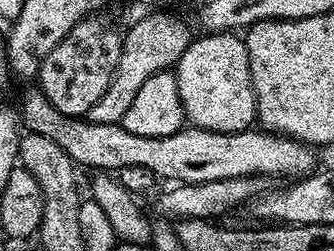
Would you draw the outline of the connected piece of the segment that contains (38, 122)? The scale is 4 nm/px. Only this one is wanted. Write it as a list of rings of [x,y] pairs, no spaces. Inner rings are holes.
[[[39,91],[25,95],[22,121],[31,132],[41,133],[54,139],[54,143],[58,143],[58,147],[62,147],[62,151],[66,151],[66,155],[70,155],[77,166],[90,165],[94,171],[118,171],[124,166],[142,165],[151,173],[155,173],[157,178],[169,177],[169,182],[189,185],[190,183],[234,177],[256,177],[261,175],[260,173],[280,174],[288,176],[288,179],[299,179],[317,168],[317,150],[302,141],[296,141],[293,137],[282,137],[278,133],[261,131],[256,127],[249,127],[243,133],[219,133],[209,129],[185,127],[179,129],[174,135],[166,135],[165,137],[130,135],[130,131],[126,131],[123,124],[120,123],[96,123],[89,119],[67,117],[65,113],[60,113],[54,108],[50,99],[46,99],[46,95]]]

